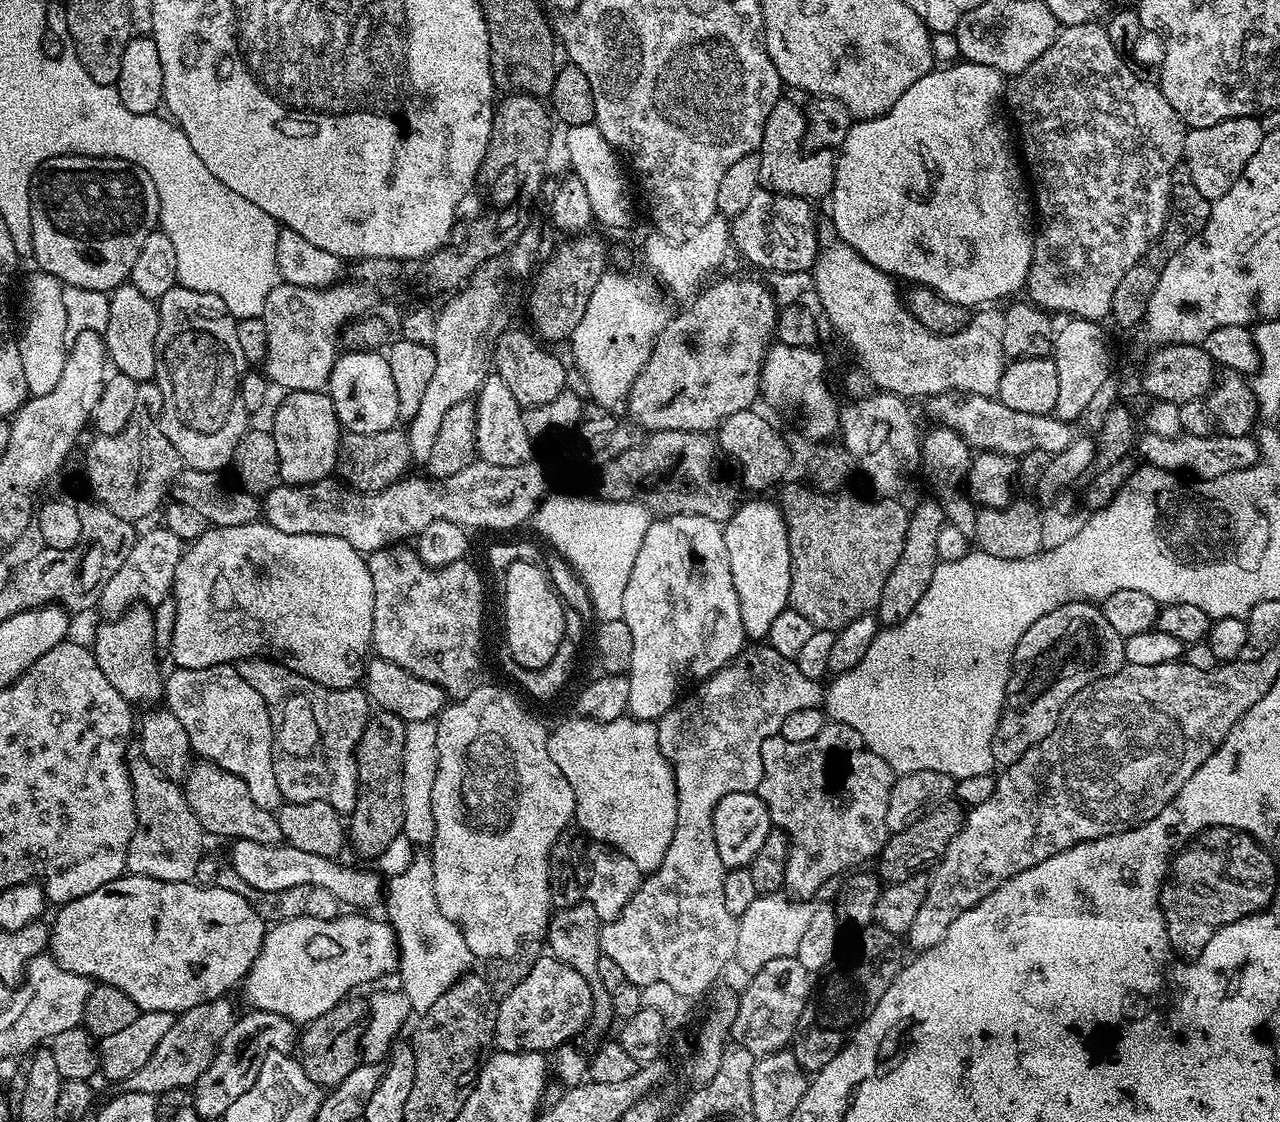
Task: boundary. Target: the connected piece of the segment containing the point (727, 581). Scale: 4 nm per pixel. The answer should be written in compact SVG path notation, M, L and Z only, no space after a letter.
M701 516L653 519L646 538L642 538L638 558L634 558L634 570L630 570L630 582L626 582L626 594L622 594L622 610L622 618L630 626L630 638L634 638L634 654L626 673L630 682L627 715L633 720L656 722L676 705L689 685L722 670L746 647L722 525Z

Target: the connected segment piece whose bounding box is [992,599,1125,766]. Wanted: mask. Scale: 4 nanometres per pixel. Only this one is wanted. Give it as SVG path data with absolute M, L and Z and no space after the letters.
M1087 599L1069 600L1050 610L1022 634L1012 656L1012 675L1008 677L1004 709L992 739L992 760L1007 766L1018 762L1054 726L1066 702L1078 690L1103 676L1114 674L1124 667L1125 639L1110 626L1103 607Z

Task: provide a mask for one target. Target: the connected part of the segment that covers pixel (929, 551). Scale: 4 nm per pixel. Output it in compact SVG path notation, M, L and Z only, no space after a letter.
M924 502L911 509L902 554L894 570L890 570L890 578L886 578L886 586L882 586L882 598L874 613L884 628L893 628L898 622L910 618L910 610L914 610L914 606L918 606L918 601L922 599L922 594L926 594L926 586L930 586L930 578L934 578L934 570L940 560L938 534L945 520L944 511L936 502L931 504Z

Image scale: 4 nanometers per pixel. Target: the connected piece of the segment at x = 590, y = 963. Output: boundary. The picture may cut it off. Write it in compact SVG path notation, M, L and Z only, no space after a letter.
M587 902L569 903L561 910L553 911L546 931L546 941L548 940L547 951L556 960L566 962L566 966L570 966L570 970L578 970L578 974L582 974L582 978L588 980L588 985L592 991L592 1013L586 1025L587 1035L603 1037L608 1027L614 1023L614 1015L612 1011L612 995L613 993L606 990L606 986L602 986L602 982L598 978L598 962L601 958L600 951L600 926L602 921L598 918L598 914L594 914L594 906L590 906Z

